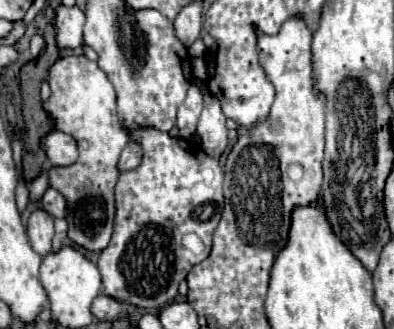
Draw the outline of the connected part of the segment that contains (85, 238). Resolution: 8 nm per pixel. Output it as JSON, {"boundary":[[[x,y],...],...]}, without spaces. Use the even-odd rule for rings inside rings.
{"boundary":[[[64,56],[57,60],[49,72],[52,96],[42,104],[54,120],[54,130],[70,134],[78,142],[78,160],[72,166],[50,166],[50,186],[66,200],[68,238],[84,250],[102,252],[114,228],[114,186],[118,182],[118,158],[128,144],[126,128],[118,118],[116,92],[106,72],[86,56]]]}

